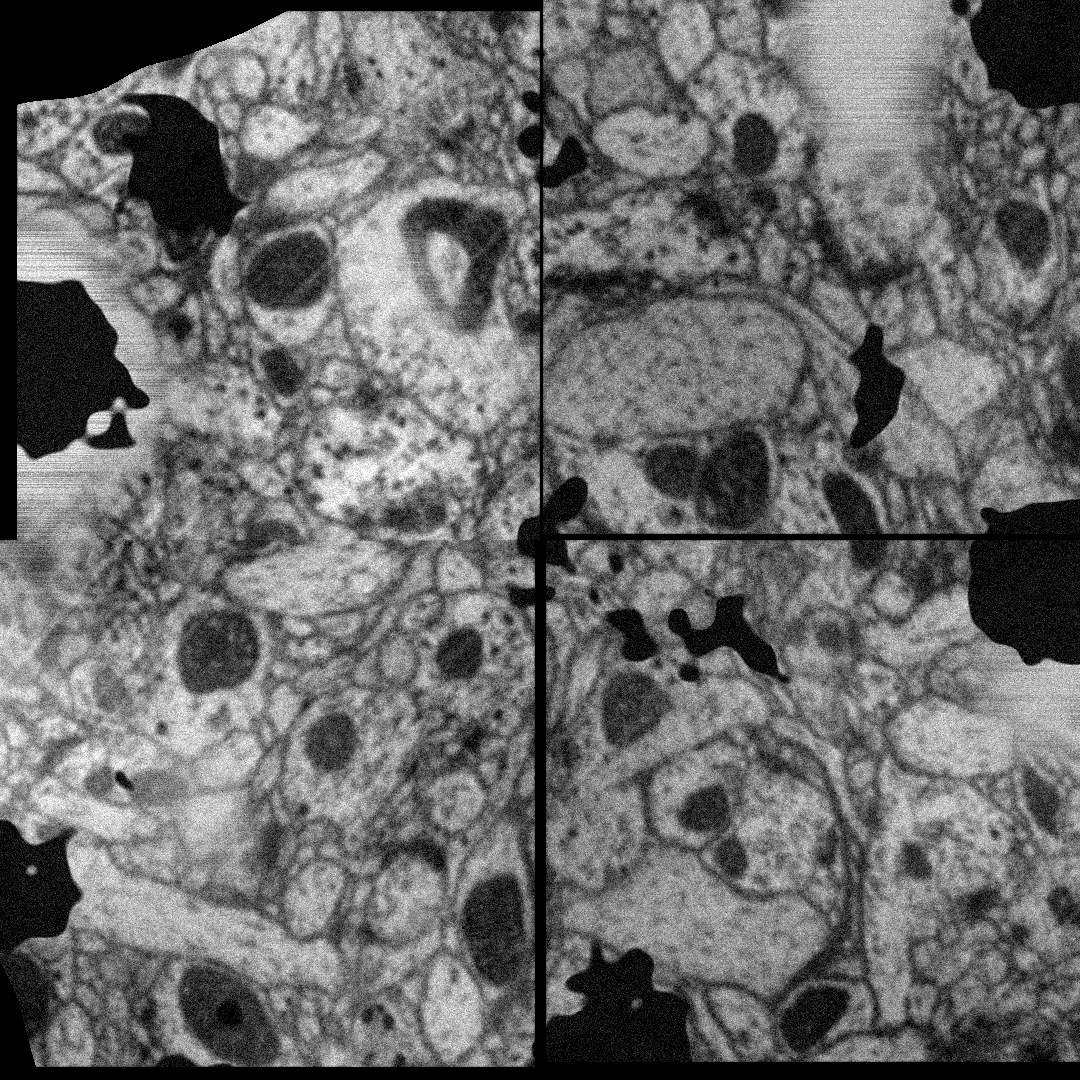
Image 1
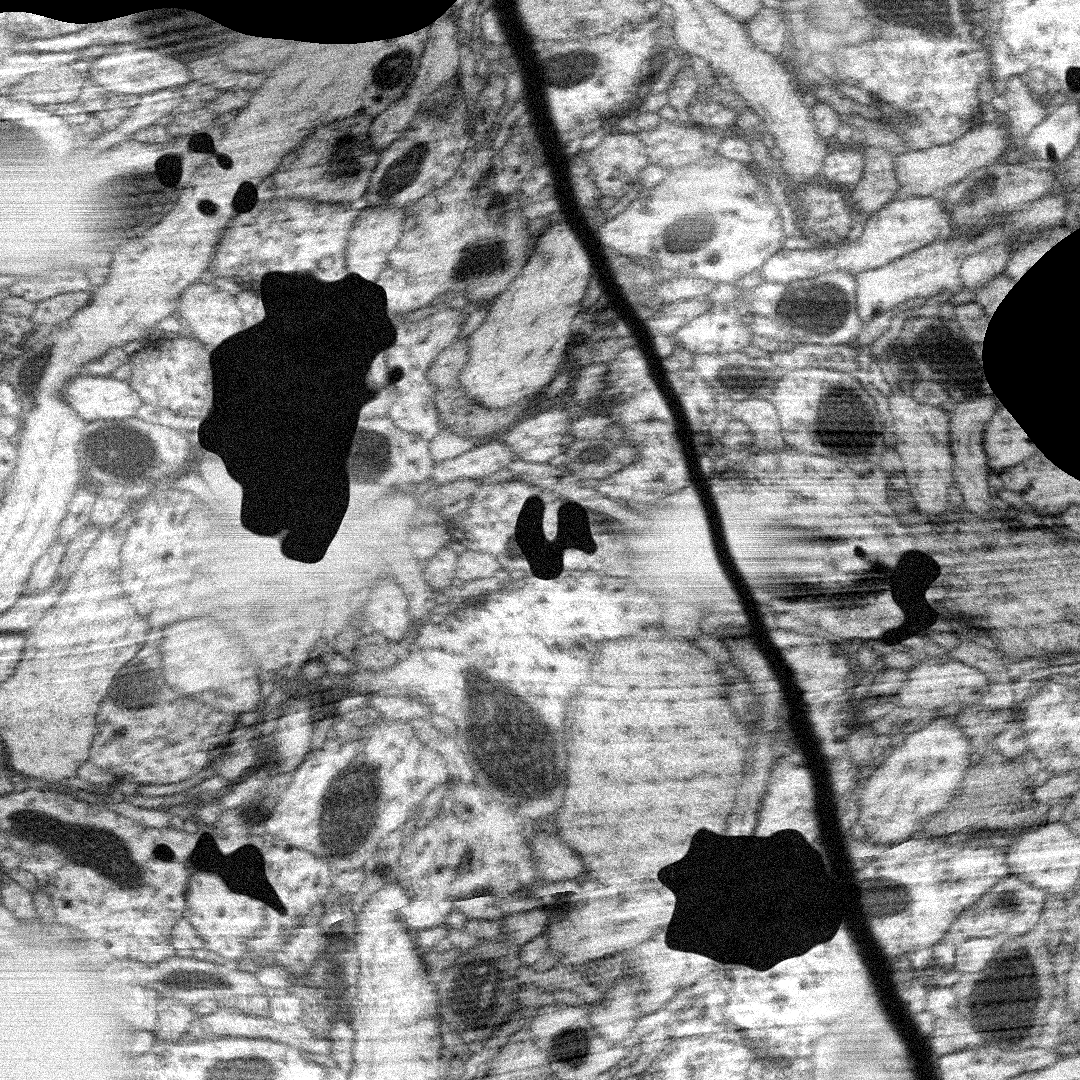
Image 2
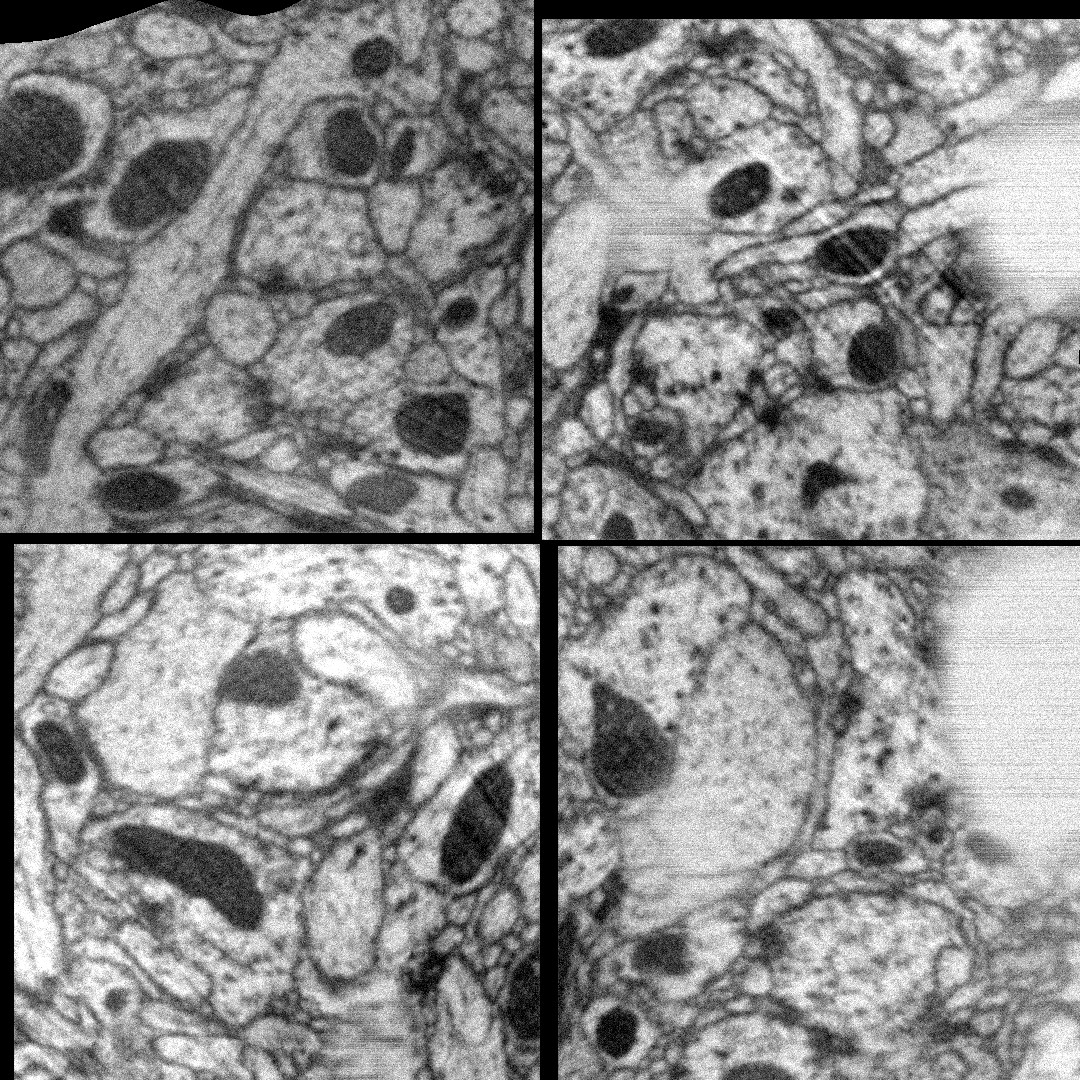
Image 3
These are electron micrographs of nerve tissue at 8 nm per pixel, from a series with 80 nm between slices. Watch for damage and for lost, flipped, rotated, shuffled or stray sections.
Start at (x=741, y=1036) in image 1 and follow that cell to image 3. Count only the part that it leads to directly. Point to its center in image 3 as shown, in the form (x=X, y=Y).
(x=79, y=675)

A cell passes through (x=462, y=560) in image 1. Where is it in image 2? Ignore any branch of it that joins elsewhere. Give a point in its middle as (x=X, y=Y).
(x=481, y=462)

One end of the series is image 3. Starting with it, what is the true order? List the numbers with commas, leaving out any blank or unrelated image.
3, 2, 1

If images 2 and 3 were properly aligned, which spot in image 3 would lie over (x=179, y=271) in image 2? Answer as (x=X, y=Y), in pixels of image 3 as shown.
(x=200, y=277)

